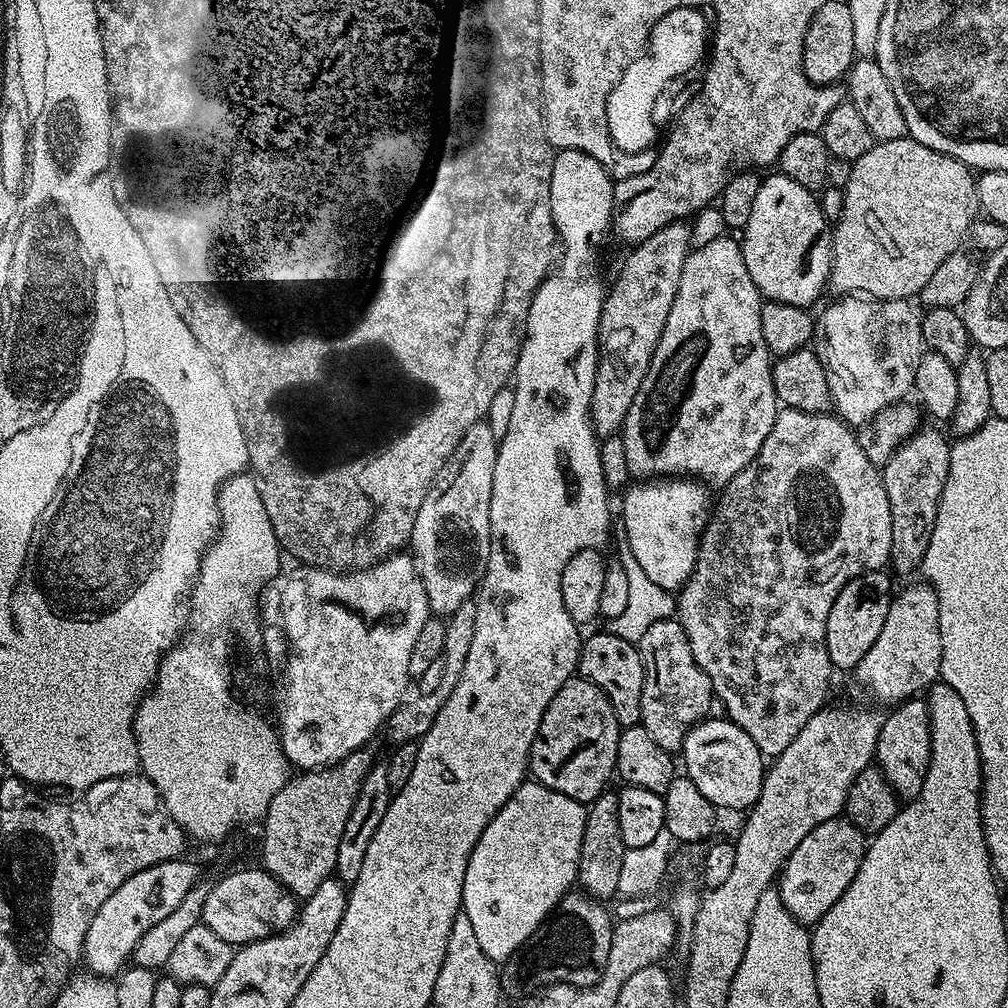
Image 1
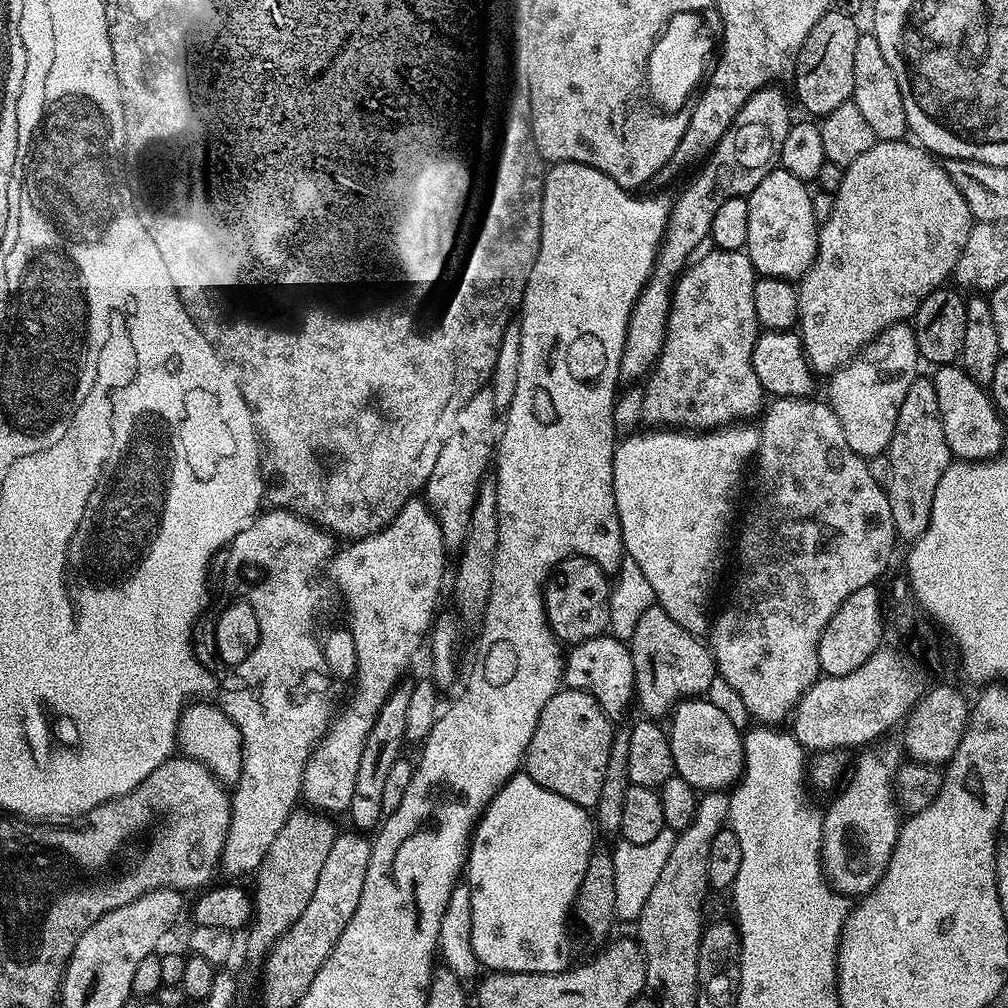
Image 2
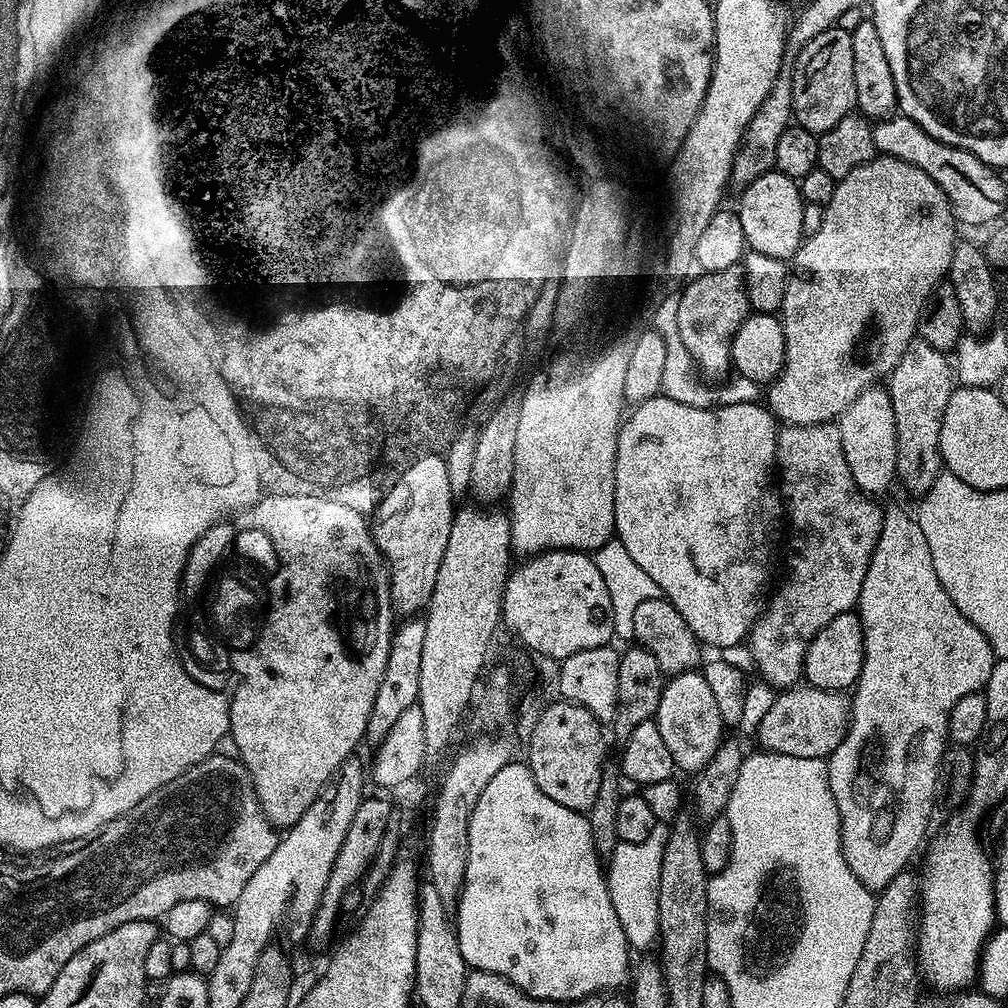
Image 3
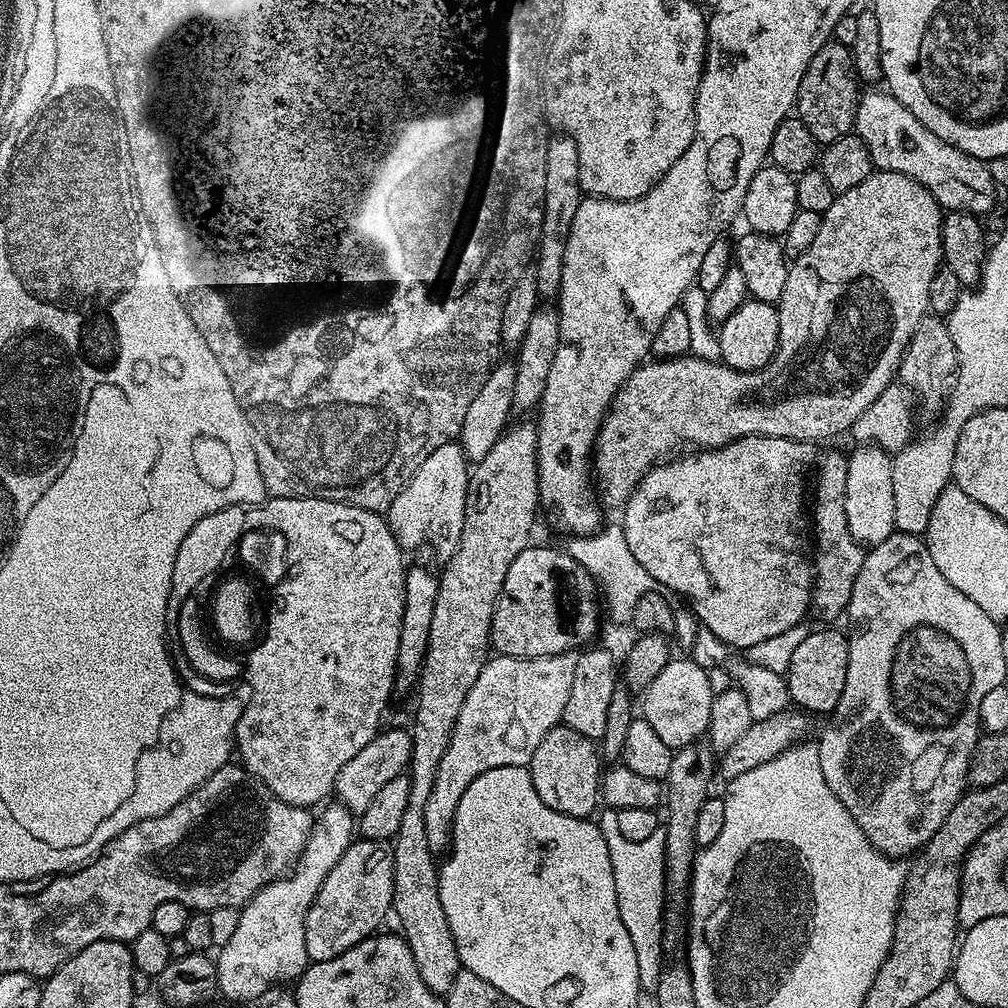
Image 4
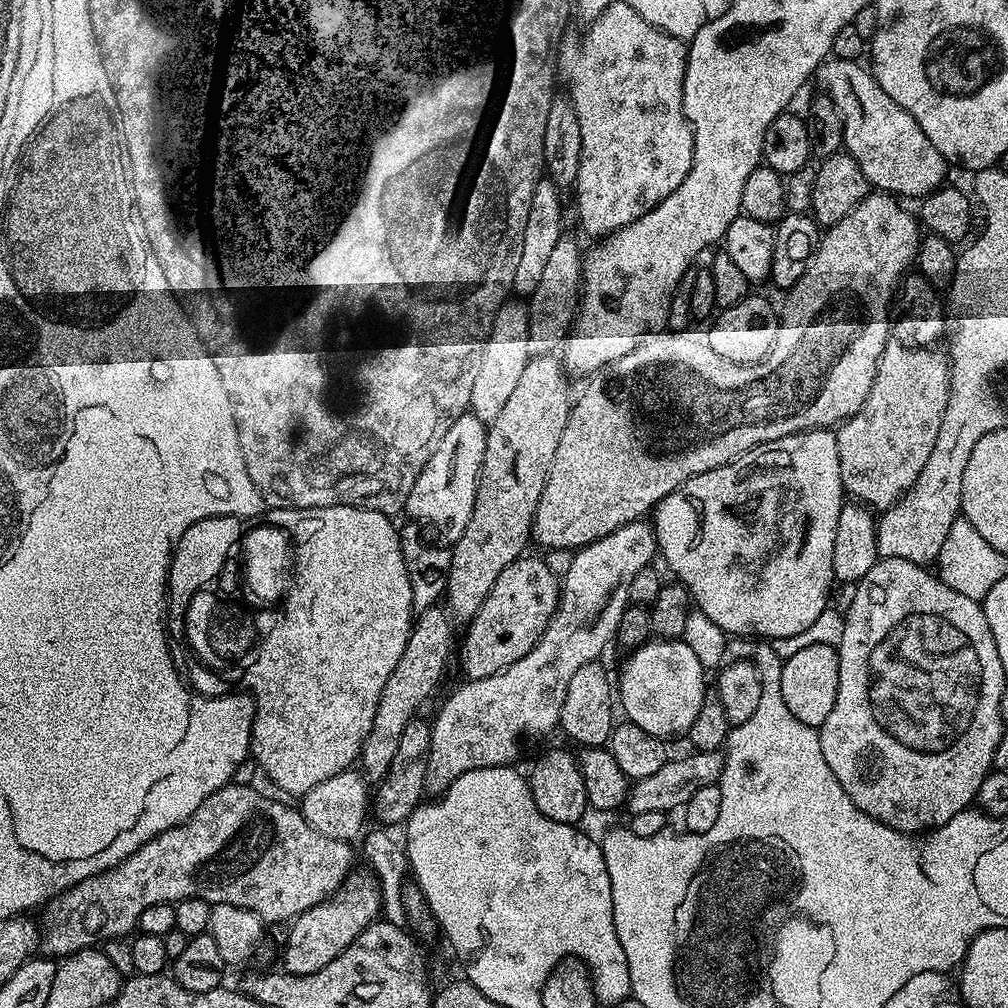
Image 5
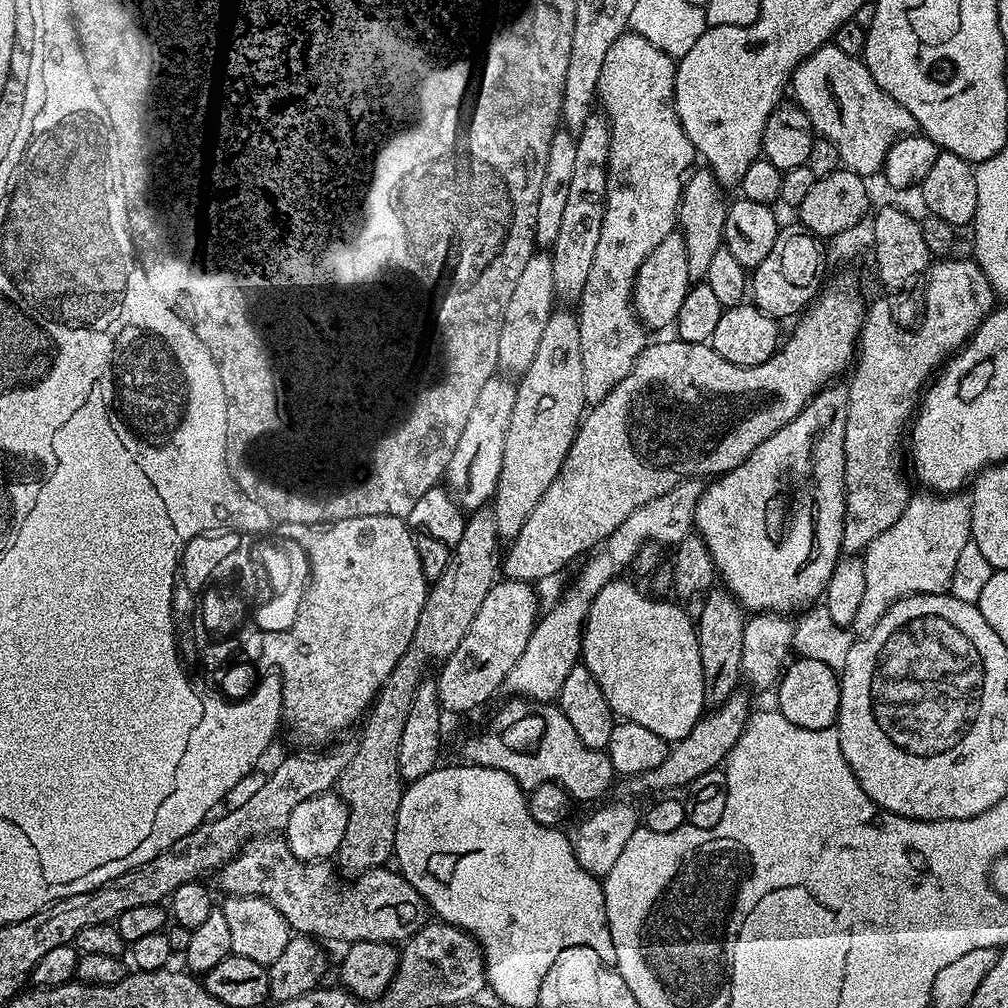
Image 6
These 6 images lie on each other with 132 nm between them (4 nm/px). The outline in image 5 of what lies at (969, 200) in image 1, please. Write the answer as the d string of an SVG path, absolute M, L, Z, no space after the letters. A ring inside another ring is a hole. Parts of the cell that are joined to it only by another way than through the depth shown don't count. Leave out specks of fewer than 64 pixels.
M869 194L863 202L857 206L850 214L846 214L846 218L842 218L842 222L831 225L821 235L820 242L816 246L816 253L812 256L811 260L808 261L808 268L802 274L802 278L798 278L798 282L794 287L787 289L786 295L788 296L784 300L784 309L781 307L779 309L778 315L780 318L780 325L778 326L778 342L774 342L774 350L770 350L770 354L762 362L757 364L735 364L734 362L726 362L720 355L714 354L714 350L710 350L707 339L703 335L695 336L692 330L685 330L682 332L674 332L671 330L661 330L649 337L647 337L637 348L627 352L624 357L615 364L611 365L603 374L596 374L587 381L588 384L584 388L584 393L577 395L575 397L574 403L572 405L572 412L568 416L568 421L566 422L566 430L562 430L562 438L558 441L558 450L554 454L554 462L550 465L550 474L546 478L546 486L542 486L542 498L538 498L538 510L536 511L536 517L532 523L532 536L538 543L544 547L544 550L551 550L553 548L567 548L569 550L579 550L585 548L586 545L592 544L598 538L602 538L606 534L610 534L614 530L618 530L622 526L634 523L635 520L647 517L655 509L656 505L660 501L665 500L668 495L674 490L678 490L687 480L694 478L698 474L706 474L706 470L714 470L715 468L721 468L723 464L728 464L731 460L737 460L738 457L743 452L750 451L754 446L759 444L766 445L770 443L771 440L777 440L778 438L786 438L790 434L798 434L799 432L809 432L812 428L826 428L831 429L833 426L839 425L845 420L849 420L851 416L856 413L862 406L862 402L866 402L866 394L870 394L870 386L874 386L874 374L878 370L878 362L882 358L882 350L886 350L890 339L890 333L888 333L888 328L890 332L890 320L888 324L888 307L892 304L892 296L897 295L898 289L905 276L909 275L910 269L908 267L913 267L916 264L916 252L920 249L920 242L922 239L922 228L918 223L917 217L912 216L903 208L901 201L897 197L891 194Z

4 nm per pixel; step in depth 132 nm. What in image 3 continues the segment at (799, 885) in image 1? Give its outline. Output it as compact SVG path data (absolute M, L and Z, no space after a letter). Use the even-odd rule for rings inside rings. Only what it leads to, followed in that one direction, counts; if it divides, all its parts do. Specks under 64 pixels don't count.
M884 512L882 534L878 534L878 546L874 546L874 554L870 558L870 566L866 566L866 578L862 578L862 590L858 601L858 615L862 624L862 638L864 639L864 657L860 676L850 692L850 715L848 729L840 744L832 755L827 757L828 785L834 794L834 802L838 806L840 815L840 849L846 858L846 866L873 894L885 888L899 872L905 871L916 851L921 851L926 837L929 835L928 823L932 820L932 807L938 804L938 781L940 778L940 761L943 760L946 749L950 744L948 735L948 715L958 706L962 698L971 692L980 692L990 678L990 670L998 659L996 651L990 646L986 634L974 626L954 606L950 594L938 582L938 574L934 574L934 560L930 558L930 546L926 543L926 534L922 534L922 526L911 515L904 512Z

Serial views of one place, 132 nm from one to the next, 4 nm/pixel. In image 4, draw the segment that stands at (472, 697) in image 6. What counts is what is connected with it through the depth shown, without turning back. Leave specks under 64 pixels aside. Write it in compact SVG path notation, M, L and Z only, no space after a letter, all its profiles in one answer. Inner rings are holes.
M535 546L524 548L522 554L510 562L510 570L506 570L506 580L502 582L492 615L491 647L499 655L529 660L587 645L600 624L592 587L594 590L588 571L578 566L567 551Z

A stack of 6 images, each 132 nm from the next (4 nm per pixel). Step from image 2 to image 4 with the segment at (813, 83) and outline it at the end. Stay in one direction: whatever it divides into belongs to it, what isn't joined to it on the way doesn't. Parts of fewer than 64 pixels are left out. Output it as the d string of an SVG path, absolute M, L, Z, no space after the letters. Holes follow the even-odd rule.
M829 42L814 54L806 74L802 74L802 86L798 86L795 115L814 134L817 145L823 146L838 138L849 135L856 122L856 107L860 101L861 89L856 89L858 77L852 64L852 53L846 45Z

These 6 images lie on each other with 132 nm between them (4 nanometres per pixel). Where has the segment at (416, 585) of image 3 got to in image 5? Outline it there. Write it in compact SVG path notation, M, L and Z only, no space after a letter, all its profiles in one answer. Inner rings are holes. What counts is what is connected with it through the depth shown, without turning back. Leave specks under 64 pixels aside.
M471 410L462 414L450 430L446 430L446 438L438 442L438 450L426 462L422 474L418 474L418 482L414 482L414 490L410 490L410 498L406 498L404 512L413 521L433 524L444 536L455 538L464 533L466 522L470 522L470 514L474 514L474 498L480 485L482 458L486 454L486 438L488 430L485 421L479 420Z

